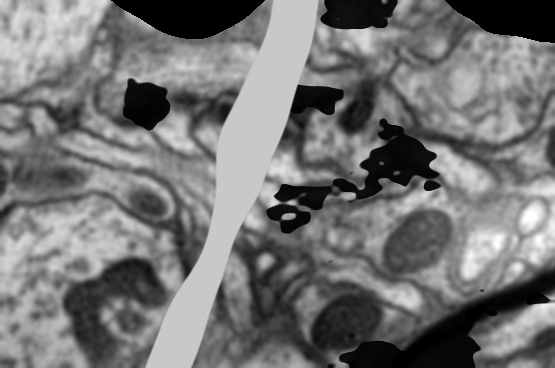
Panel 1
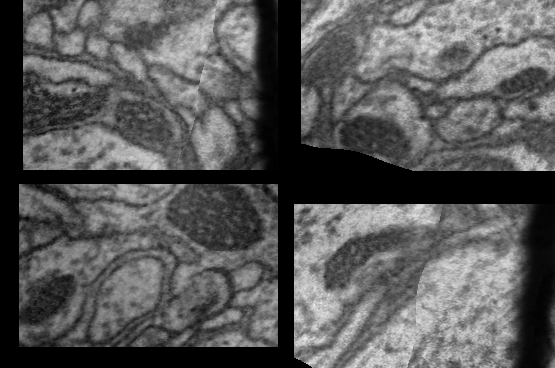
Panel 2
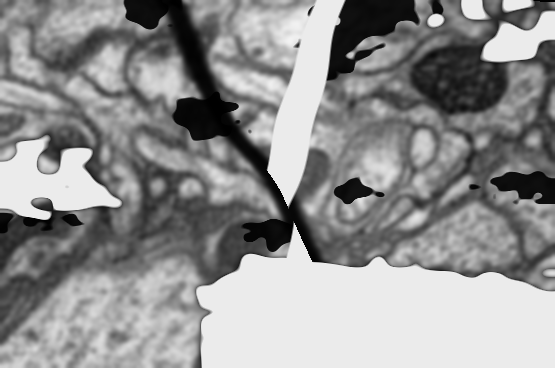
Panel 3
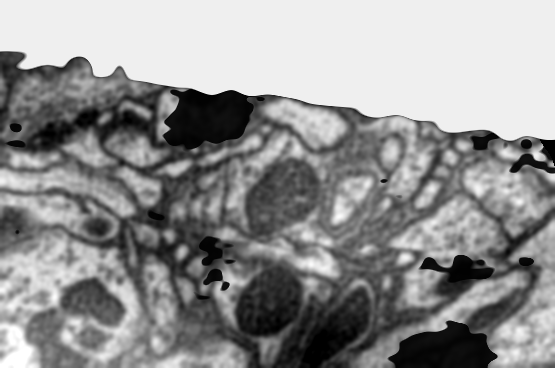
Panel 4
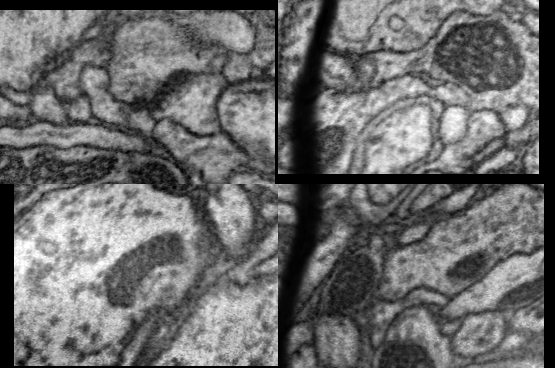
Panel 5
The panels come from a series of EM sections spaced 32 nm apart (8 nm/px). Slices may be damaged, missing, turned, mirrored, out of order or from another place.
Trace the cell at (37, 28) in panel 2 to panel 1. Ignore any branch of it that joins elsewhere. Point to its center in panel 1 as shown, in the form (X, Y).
(45, 124)

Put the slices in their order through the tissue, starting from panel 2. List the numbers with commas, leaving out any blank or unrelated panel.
2, 5, 3, 1, 4

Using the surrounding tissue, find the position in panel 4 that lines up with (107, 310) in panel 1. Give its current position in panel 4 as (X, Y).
(69, 334)

